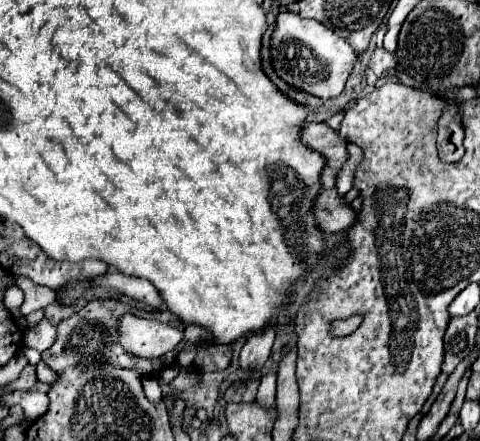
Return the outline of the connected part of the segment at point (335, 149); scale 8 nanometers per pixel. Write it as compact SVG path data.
M309 123L301 131L301 143L307 149L317 151L325 157L325 167L319 177L321 189L335 187L335 175L341 169L341 165L347 161L347 151L345 151L347 141L341 139L339 133L335 133L325 123Z

